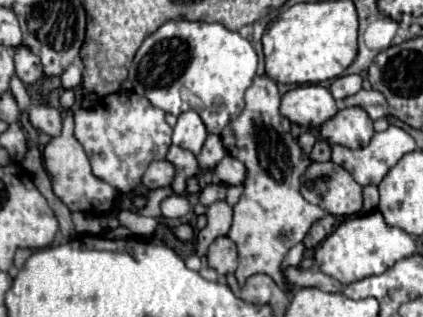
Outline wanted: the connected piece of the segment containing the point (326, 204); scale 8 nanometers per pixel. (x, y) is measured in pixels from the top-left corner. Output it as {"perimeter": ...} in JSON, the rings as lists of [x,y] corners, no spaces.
{"perimeter":[[[314,162],[302,176],[300,192],[338,218],[356,216],[362,208],[362,186],[334,162]]]}

